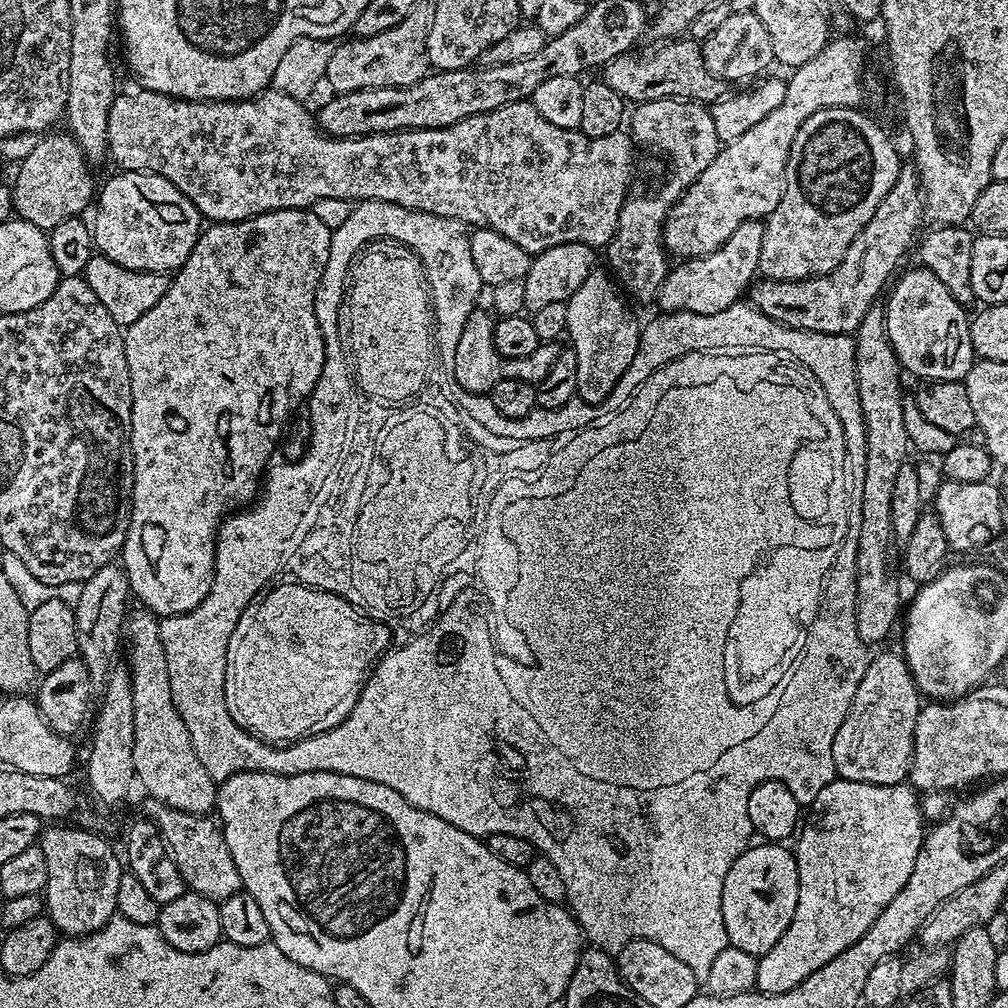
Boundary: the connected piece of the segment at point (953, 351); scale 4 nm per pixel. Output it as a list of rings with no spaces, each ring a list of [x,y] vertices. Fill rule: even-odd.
[[[923,266],[915,267],[895,281],[896,289],[894,284],[887,293],[888,304],[884,308],[886,330],[900,359],[901,369],[920,376],[921,381],[963,381],[978,359],[972,348],[969,313],[964,313],[967,312],[965,305],[952,297],[950,290],[946,290],[946,286],[934,278],[931,270]]]

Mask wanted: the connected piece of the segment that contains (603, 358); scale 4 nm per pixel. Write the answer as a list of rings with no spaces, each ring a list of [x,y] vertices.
[[[593,270],[586,282],[582,282],[582,286],[578,286],[578,290],[566,301],[566,336],[572,339],[569,340],[570,346],[578,358],[576,395],[586,402],[605,400],[610,390],[614,390],[618,378],[626,374],[626,366],[630,366],[638,350],[642,327],[641,321],[636,321],[631,310],[624,305],[625,297],[618,291],[613,277],[604,272]]]

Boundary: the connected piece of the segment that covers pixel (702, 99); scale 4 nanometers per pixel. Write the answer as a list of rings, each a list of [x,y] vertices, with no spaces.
[[[672,38],[645,52],[633,50],[623,56],[615,56],[602,69],[602,83],[610,86],[610,90],[618,90],[625,102],[675,98],[711,106],[729,95],[729,81],[706,70],[700,49],[701,45],[691,38]]]

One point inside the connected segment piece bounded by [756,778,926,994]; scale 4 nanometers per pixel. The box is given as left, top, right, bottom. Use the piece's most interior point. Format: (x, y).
(859, 841)

